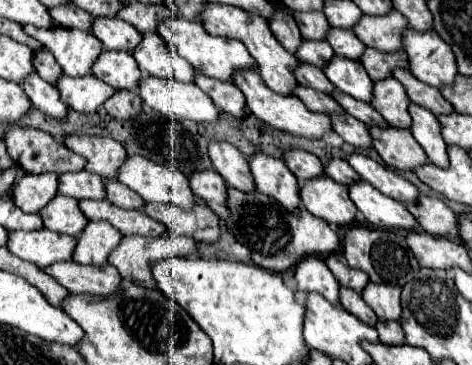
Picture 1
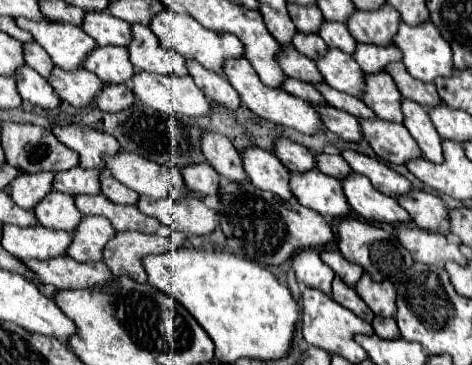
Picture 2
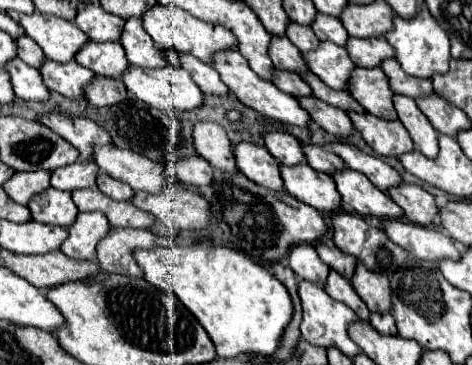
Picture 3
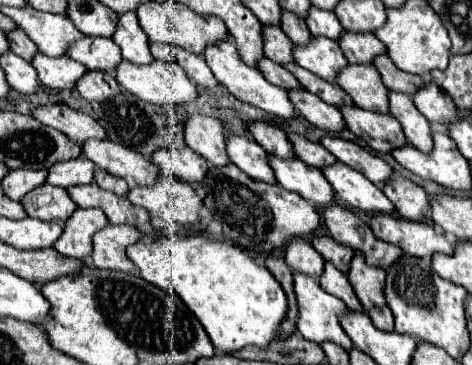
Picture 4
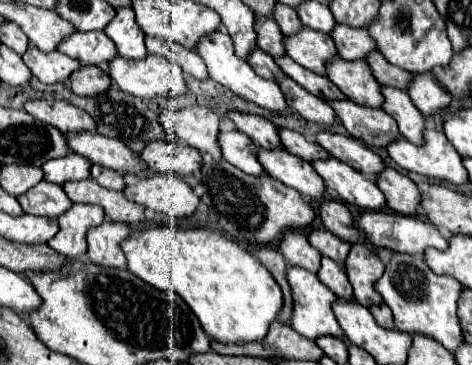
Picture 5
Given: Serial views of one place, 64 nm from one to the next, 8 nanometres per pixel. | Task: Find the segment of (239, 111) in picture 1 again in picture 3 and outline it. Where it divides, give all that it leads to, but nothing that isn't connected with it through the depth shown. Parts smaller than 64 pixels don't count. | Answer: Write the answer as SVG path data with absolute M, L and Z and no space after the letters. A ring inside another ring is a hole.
M180 56L180 62L182 62L182 68L192 76L192 80L198 84L198 88L204 92L204 94L214 94L214 96L226 96L230 94L230 88L220 80L218 72L196 60L194 56Z

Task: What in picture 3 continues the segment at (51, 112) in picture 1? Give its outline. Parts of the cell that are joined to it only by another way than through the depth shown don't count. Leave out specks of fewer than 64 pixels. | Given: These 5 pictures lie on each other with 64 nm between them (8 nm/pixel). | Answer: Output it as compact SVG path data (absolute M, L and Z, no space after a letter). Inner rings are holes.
M16 58L12 64L8 64L8 72L12 76L12 86L18 98L36 100L36 102L50 100L50 90L44 86L42 76L36 68L28 68L28 64Z

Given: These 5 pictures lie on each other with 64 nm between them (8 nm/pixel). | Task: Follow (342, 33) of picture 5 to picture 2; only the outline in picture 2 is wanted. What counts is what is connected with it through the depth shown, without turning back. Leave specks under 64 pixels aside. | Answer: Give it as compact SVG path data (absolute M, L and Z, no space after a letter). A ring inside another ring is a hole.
M360 44L356 48L356 62L360 68L364 68L366 74L378 74L384 72L384 68L392 62L402 60L402 52L395 45L392 46L374 46L374 44Z

